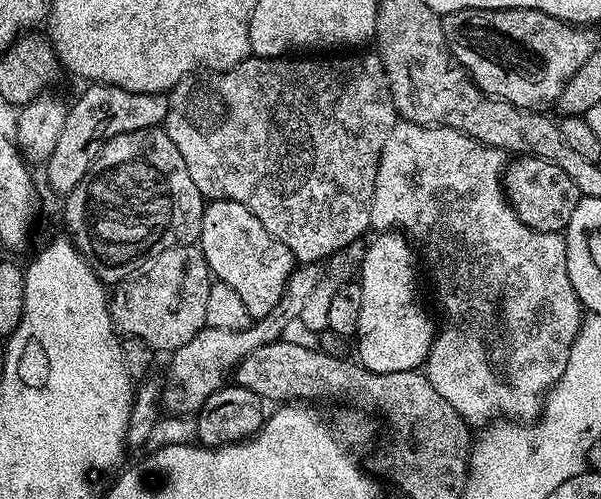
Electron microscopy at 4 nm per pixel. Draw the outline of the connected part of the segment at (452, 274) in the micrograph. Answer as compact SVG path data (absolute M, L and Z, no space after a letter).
M400 119L392 127L392 131L388 131L388 139L384 139L384 151L380 155L380 167L376 171L376 187L372 191L370 229L397 231L405 235L416 246L421 260L423 257L427 267L430 268L430 277L434 280L435 291L438 292L438 305L442 308L442 325L440 321L430 354L426 356L424 372L432 387L436 387L436 392L444 399L448 399L448 403L456 407L456 411L471 427L485 427L495 419L505 419L515 423L537 421L542 415L542 406L547 393L558 382L560 375L564 375L564 367L568 367L568 355L572 351L572 343L580 331L584 316L584 306L572 287L572 279L568 279L565 236L562 233L541 233L528 227L518 218L506 198L504 174L507 164L508 153L505 149L485 145L472 139L467 133L439 125L417 125Z

